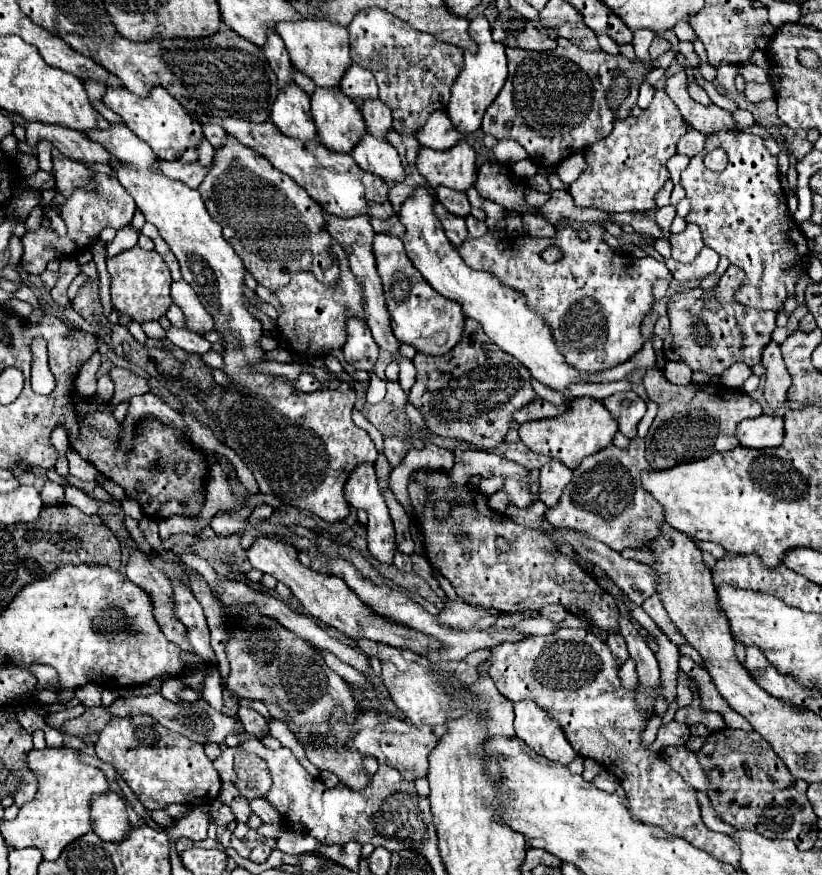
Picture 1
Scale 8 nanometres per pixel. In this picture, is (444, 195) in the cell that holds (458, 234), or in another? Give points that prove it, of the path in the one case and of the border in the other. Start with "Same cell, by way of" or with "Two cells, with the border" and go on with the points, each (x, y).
Two cells, with the border (437, 201), (439, 201), (442, 204), (442, 207), (445, 207), (445, 210), (447, 212), (450, 212), (455, 216), (460, 216), (461, 218), (466, 219)

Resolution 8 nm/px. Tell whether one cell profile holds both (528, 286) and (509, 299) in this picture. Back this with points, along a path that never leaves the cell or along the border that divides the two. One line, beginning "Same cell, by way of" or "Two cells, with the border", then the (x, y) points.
Two cells, with the border (468, 264), (475, 270), (490, 272), (507, 288), (521, 292), (526, 298), (528, 307), (533, 309), (549, 325), (552, 337)

